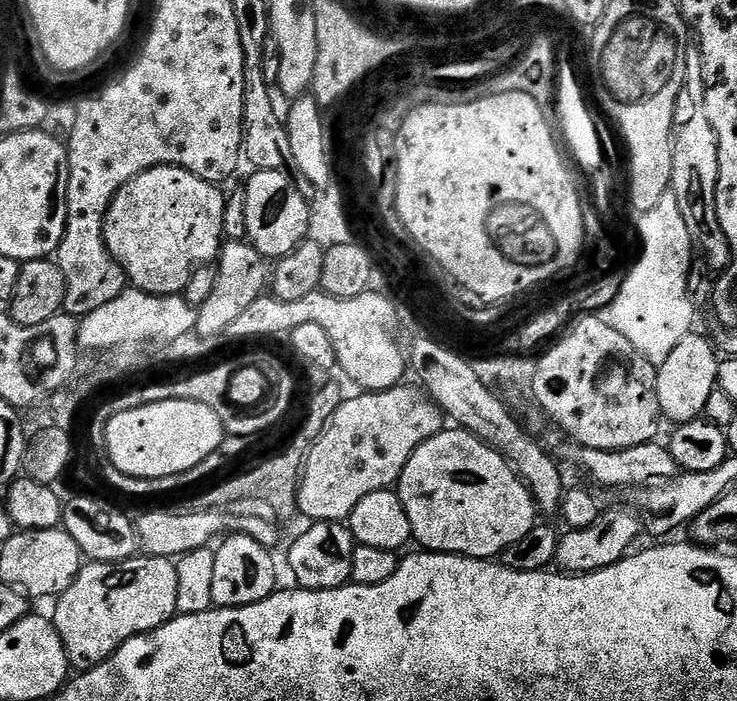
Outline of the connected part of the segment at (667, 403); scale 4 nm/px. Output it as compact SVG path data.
M689 334L674 346L670 358L658 365L656 389L660 414L665 421L672 420L673 425L699 420L704 416L704 407L712 392L717 391L718 352L711 339Z

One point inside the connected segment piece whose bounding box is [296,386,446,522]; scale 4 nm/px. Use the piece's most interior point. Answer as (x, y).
(363, 449)

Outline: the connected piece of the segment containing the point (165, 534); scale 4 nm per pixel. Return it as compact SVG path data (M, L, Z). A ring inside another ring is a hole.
M205 508L203 510L195 510L196 512L144 512L139 517L135 517L136 525L136 543L139 551L146 556L167 556L169 558L179 558L188 552L193 552L199 548L207 548L217 538L223 537L225 534L243 534L254 538L266 549L275 549L275 544L280 540L280 532L275 528L277 525L273 523L269 517L263 514L252 514L256 516L235 516L235 511L225 510L222 508Z

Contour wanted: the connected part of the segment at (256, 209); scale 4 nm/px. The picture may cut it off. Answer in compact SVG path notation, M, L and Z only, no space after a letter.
M256 170L251 174L248 185L242 189L248 231L246 240L261 256L275 262L309 239L310 200L296 189L293 177L287 172Z

